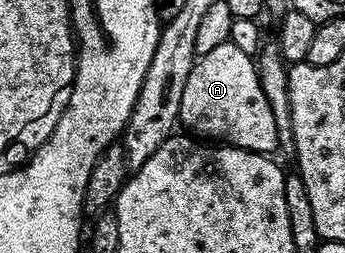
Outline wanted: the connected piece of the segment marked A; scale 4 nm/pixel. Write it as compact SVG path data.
M229 41L195 61L184 84L180 114L181 125L204 140L265 155L279 147L276 120L260 88L255 59Z

